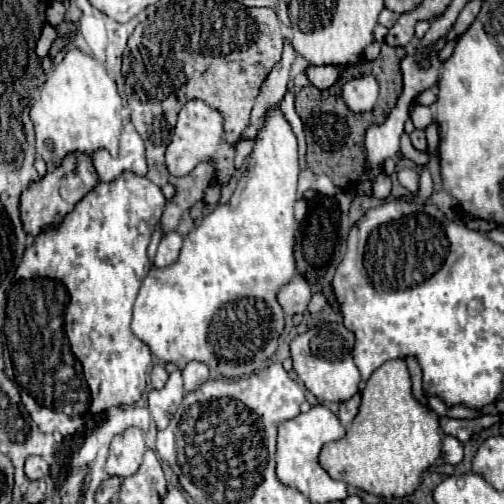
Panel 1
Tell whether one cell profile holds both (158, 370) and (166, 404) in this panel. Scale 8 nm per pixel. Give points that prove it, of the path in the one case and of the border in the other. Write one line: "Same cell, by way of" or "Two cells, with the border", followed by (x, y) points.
Two cells, with the border (149, 388), (157, 390), (164, 388), (165, 384), (167, 383), (167, 380), (169, 379), (169, 374)

